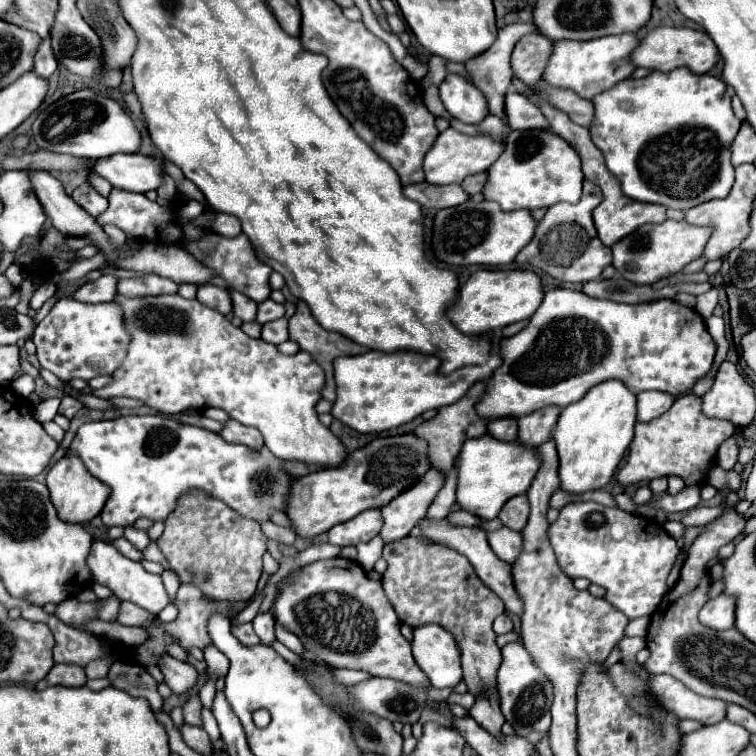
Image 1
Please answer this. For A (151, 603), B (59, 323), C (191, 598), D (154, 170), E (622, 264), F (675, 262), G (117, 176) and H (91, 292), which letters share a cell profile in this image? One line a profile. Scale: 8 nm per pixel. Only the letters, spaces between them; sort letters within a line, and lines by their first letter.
A
B
C
D G
E F
H

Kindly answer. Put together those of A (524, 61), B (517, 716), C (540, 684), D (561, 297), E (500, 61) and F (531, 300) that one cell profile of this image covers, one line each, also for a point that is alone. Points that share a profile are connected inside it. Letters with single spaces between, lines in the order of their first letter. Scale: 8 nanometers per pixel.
A
B C
D
E
F

